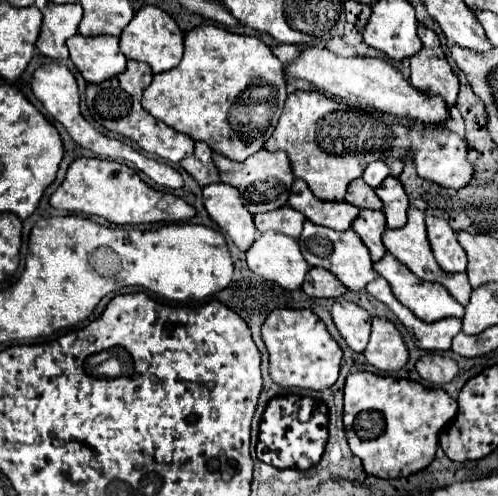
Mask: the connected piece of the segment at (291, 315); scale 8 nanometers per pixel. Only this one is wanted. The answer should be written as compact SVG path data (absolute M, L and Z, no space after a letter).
M273 310L261 326L261 336L269 352L269 374L275 384L283 388L297 386L307 390L325 390L335 384L339 376L341 348L311 310Z

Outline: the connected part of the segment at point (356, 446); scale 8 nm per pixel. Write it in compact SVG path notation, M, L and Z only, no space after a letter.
M355 372L345 382L345 434L351 452L361 458L363 470L377 478L403 478L429 466L435 458L439 430L457 414L457 402L443 388L425 388L419 382Z

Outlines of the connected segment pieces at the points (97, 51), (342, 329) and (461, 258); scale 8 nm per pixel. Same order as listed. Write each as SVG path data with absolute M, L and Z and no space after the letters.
M75 34L67 40L67 48L75 68L89 84L99 84L125 72L127 58L119 48L119 38L113 36L85 38L81 34Z
M341 300L335 302L331 308L333 322L339 330L339 334L345 338L347 346L355 352L363 352L369 342L369 330L371 330L371 316L357 304Z
M427 216L427 236L435 254L435 260L445 272L465 272L467 256L457 242L457 234L447 220Z

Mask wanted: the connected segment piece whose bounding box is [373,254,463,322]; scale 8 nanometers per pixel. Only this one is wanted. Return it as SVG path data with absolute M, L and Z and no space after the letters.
M385 254L379 262L373 264L375 270L391 284L393 288L393 294L399 302L403 302L417 318L421 318L423 322L437 322L441 318L449 318L449 316L455 316L455 318L461 318L463 316L463 306L447 292L447 288L443 288L441 284L437 282L425 282L425 280L419 280L405 264L401 264L395 256L391 254Z

